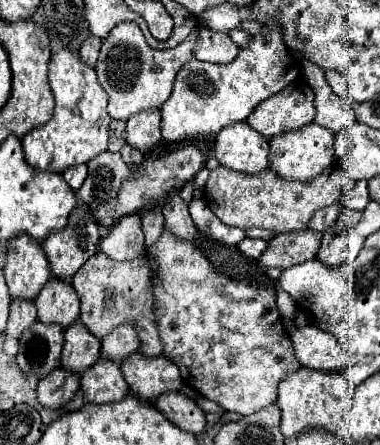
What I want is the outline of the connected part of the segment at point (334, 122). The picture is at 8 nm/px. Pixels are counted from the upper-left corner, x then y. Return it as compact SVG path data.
M302 60L302 70L306 74L306 80L310 88L314 90L314 106L316 106L316 118L314 122L332 130L334 134L356 124L354 108L346 102L342 102L328 86L324 78L324 70L314 66L310 60Z

